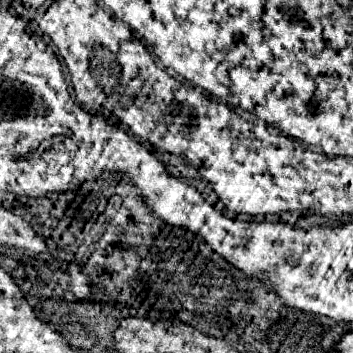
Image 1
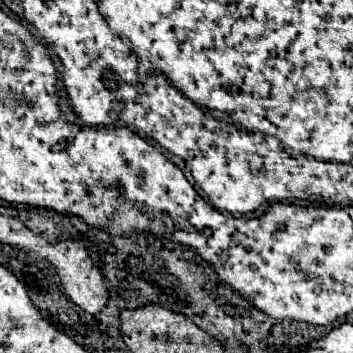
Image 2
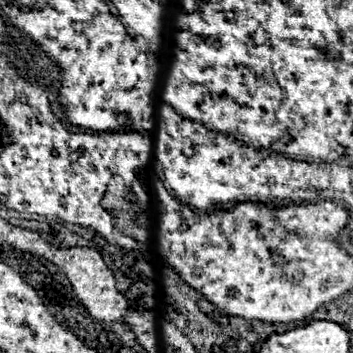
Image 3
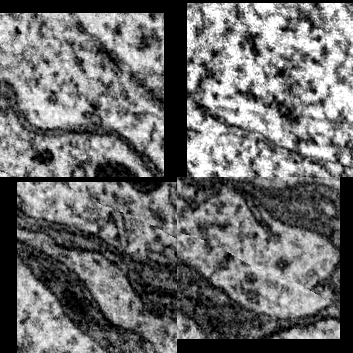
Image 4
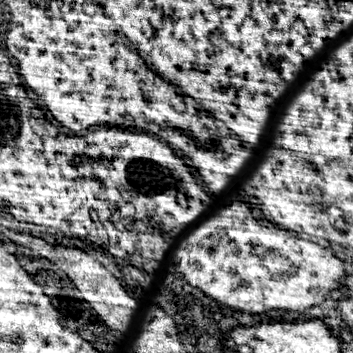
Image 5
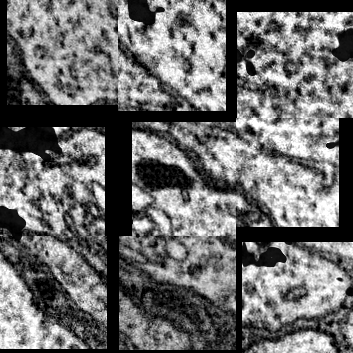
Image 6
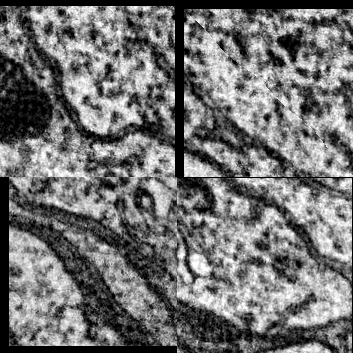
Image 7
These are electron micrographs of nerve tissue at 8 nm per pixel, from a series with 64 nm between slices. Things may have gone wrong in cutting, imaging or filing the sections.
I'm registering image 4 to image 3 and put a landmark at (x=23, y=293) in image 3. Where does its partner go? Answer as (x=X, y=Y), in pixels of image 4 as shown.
(x=39, y=295)

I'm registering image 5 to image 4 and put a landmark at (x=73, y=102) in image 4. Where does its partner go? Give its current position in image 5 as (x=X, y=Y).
(x=107, y=102)

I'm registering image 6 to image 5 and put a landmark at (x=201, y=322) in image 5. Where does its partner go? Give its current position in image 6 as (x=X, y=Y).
(x=225, y=335)

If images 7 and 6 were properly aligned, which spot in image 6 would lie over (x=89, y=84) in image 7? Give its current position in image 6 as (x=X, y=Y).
(x=57, y=61)

